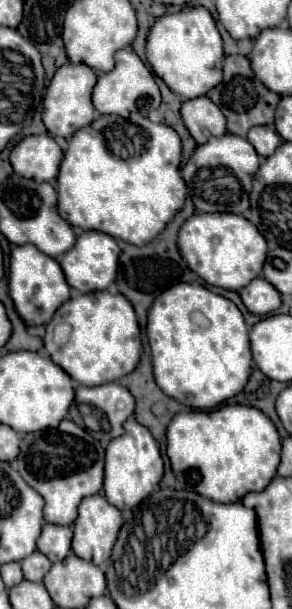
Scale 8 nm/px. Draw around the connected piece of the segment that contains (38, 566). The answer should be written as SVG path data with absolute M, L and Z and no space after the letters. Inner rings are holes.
M33 552L31 556L27 556L27 558L21 560L21 568L23 568L25 580L43 582L43 576L47 574L47 568L51 568L51 562L41 552Z

